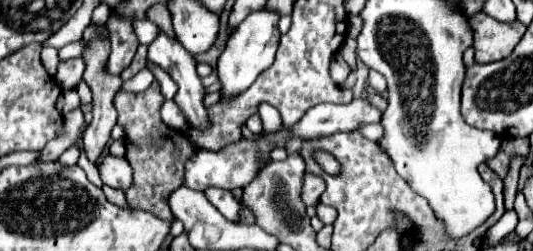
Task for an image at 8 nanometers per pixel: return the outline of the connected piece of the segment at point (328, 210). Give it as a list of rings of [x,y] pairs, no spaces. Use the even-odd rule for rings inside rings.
[[[319,203],[317,205],[316,214],[318,218],[325,224],[332,224],[336,217],[337,217],[337,211],[335,208],[331,206],[324,205],[322,203]]]

